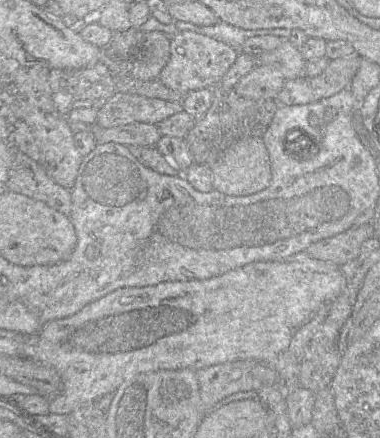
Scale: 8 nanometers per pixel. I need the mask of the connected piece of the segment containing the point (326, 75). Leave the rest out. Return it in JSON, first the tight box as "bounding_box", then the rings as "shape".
{"bounding_box":[276,53,361,105],"shape":[[[355,53],[329,60],[326,69],[318,76],[286,80],[276,101],[284,105],[304,105],[331,97],[349,87],[360,61],[361,57]]]}

